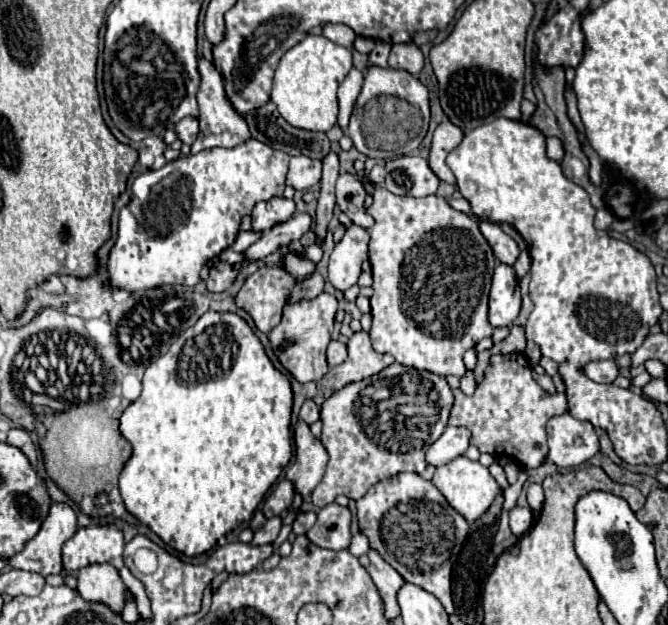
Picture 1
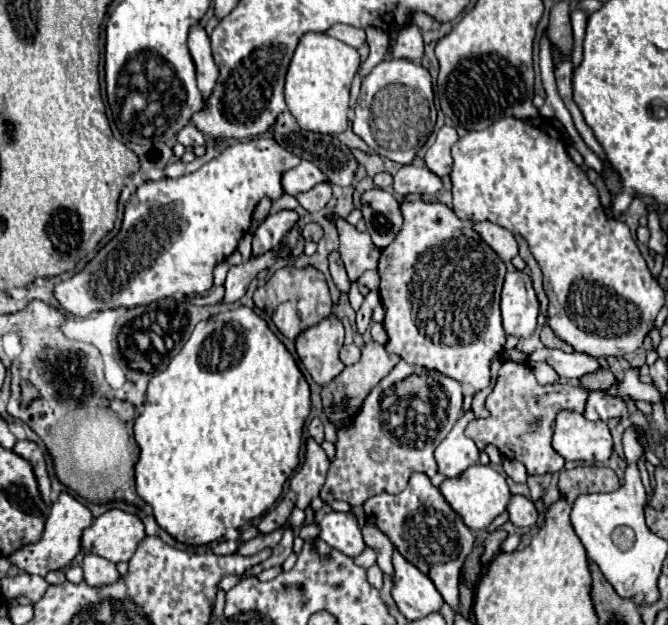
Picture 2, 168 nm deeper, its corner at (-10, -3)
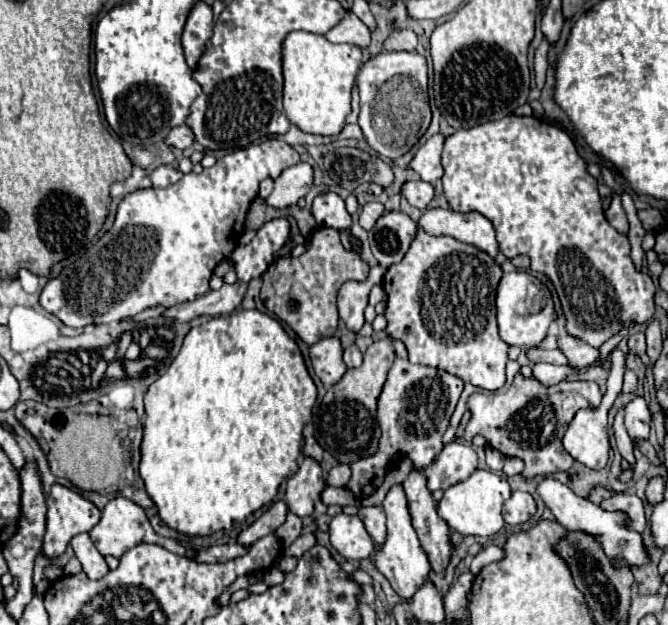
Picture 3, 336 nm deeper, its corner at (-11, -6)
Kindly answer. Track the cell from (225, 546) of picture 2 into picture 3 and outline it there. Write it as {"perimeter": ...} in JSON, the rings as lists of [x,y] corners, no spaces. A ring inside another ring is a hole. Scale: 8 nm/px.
{"perimeter":[[[123,495],[111,499],[111,501],[105,505],[99,523],[89,531],[89,535],[91,535],[95,547],[99,549],[101,555],[121,557],[127,549],[131,549],[131,547],[135,547],[135,545],[139,545],[139,543],[155,543],[155,545],[163,545],[165,549],[169,549],[169,551],[173,551],[173,553],[177,553],[177,555],[191,555],[191,551],[185,549],[185,547],[181,547],[175,539],[167,539],[167,537],[157,535],[157,533],[153,531],[151,523],[149,523],[149,519],[147,519],[147,515],[145,515],[145,511],[143,511],[137,503],[133,503],[131,499],[127,499],[127,497],[123,497]]]}

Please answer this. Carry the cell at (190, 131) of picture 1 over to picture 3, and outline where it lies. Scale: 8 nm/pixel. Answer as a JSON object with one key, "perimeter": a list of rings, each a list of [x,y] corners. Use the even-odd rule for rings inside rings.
{"perimeter":[[[179,125],[173,127],[165,139],[165,143],[169,147],[177,147],[177,149],[187,149],[193,145],[193,131],[187,125]]]}

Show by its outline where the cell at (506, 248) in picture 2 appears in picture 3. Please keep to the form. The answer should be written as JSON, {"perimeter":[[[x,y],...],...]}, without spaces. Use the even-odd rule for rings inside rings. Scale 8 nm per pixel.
{"perimeter":[[[427,209],[419,217],[417,223],[429,235],[455,237],[457,241],[469,243],[469,245],[489,253],[491,257],[495,257],[499,253],[493,223],[475,211],[457,213],[451,209]]]}

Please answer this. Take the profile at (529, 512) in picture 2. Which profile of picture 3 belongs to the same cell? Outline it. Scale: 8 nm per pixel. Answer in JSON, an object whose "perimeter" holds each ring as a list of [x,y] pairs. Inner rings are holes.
{"perimeter":[[[515,491],[503,505],[503,519],[509,525],[527,523],[535,515],[535,501],[529,493]]]}

